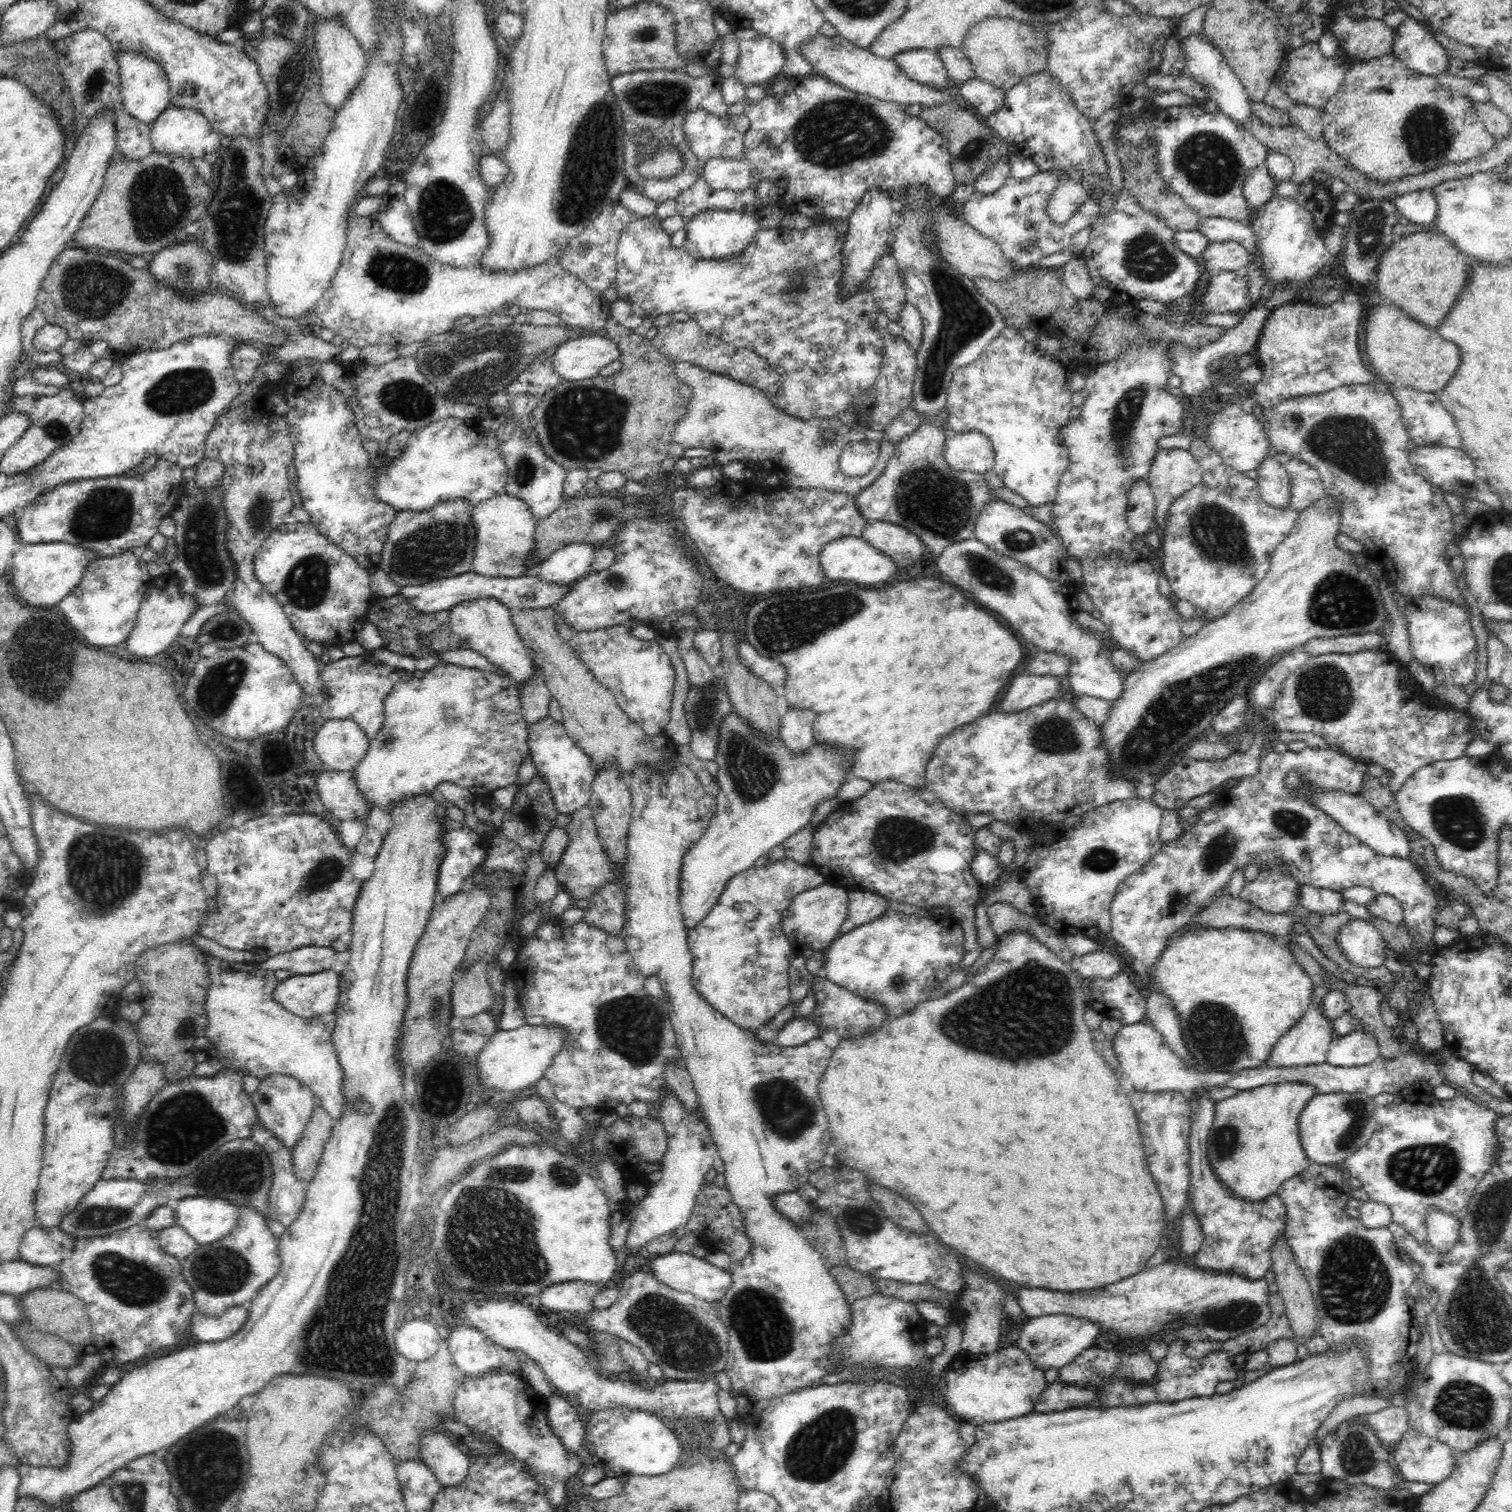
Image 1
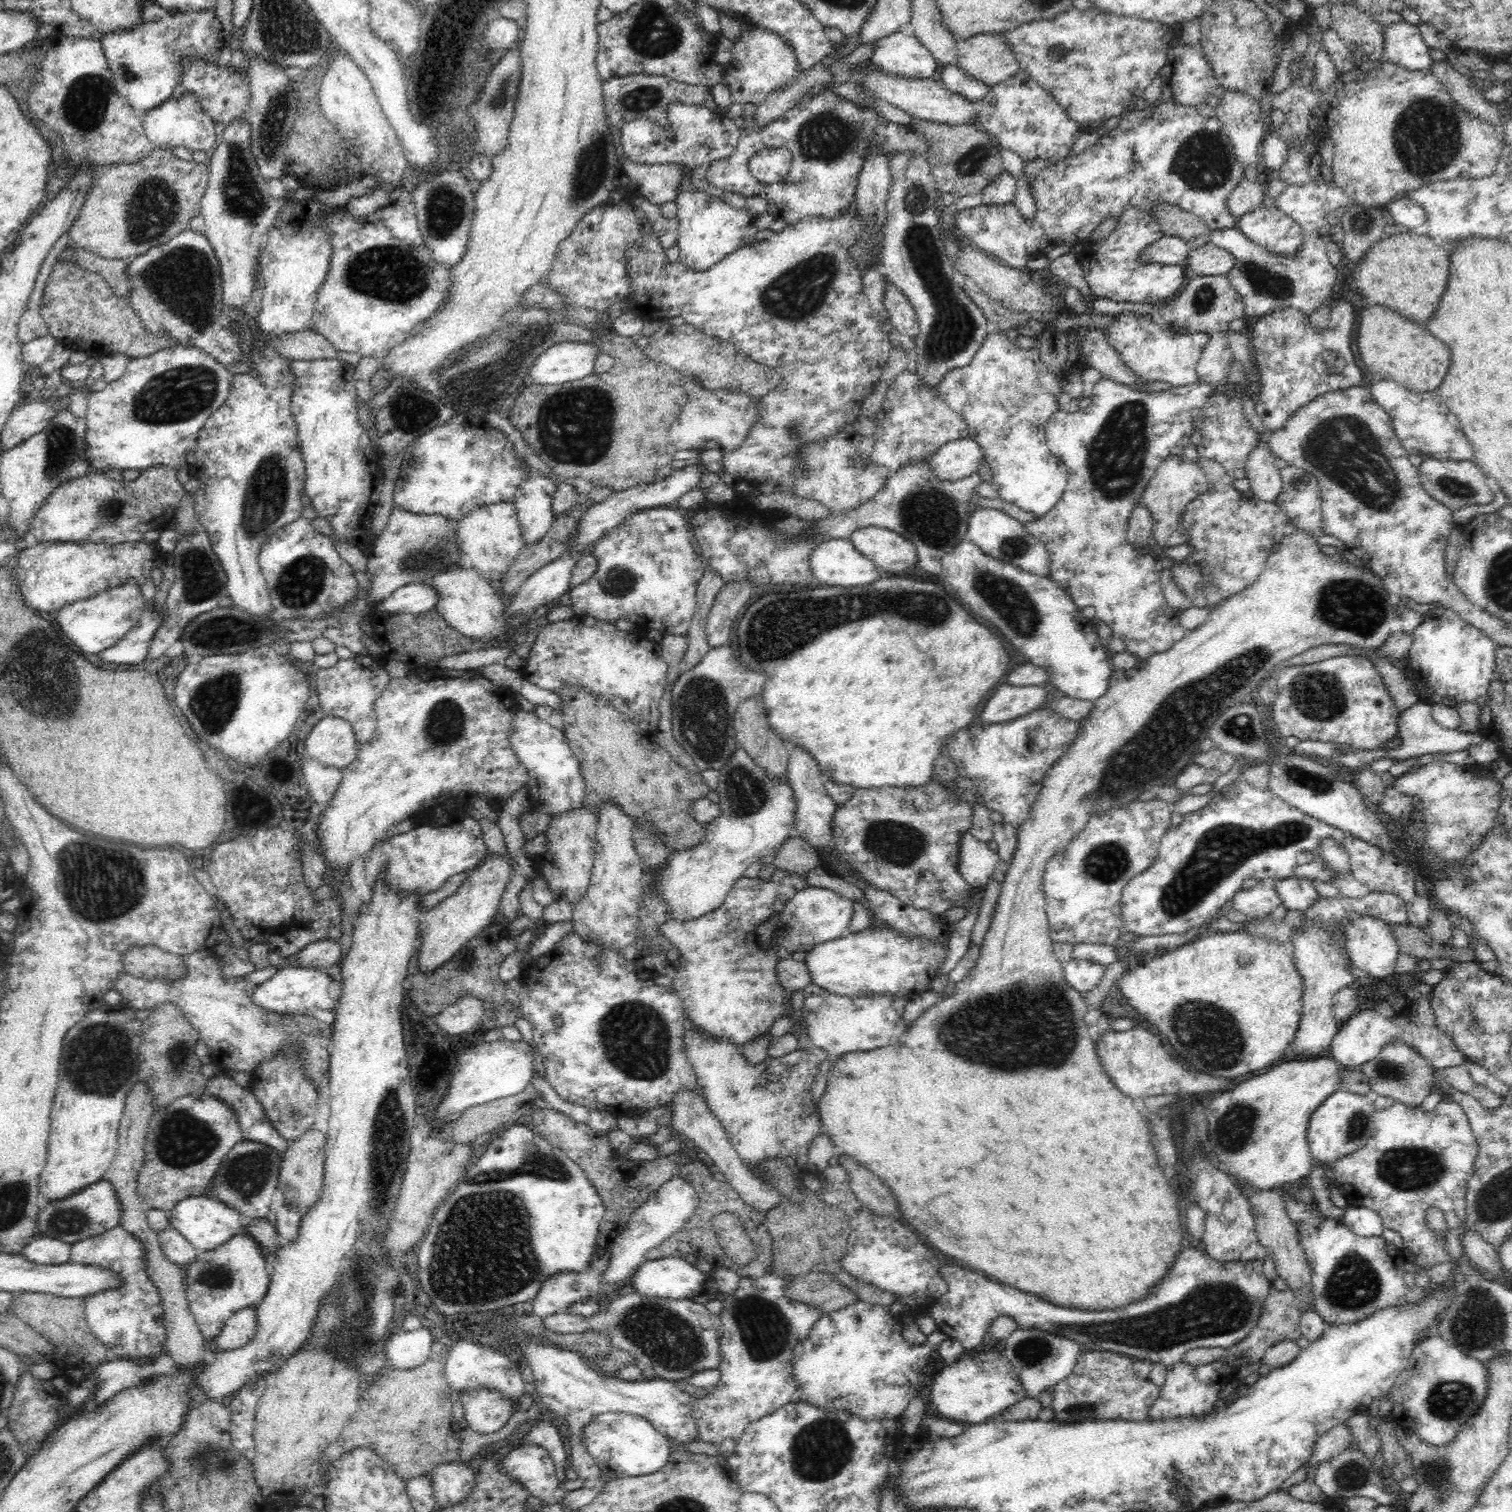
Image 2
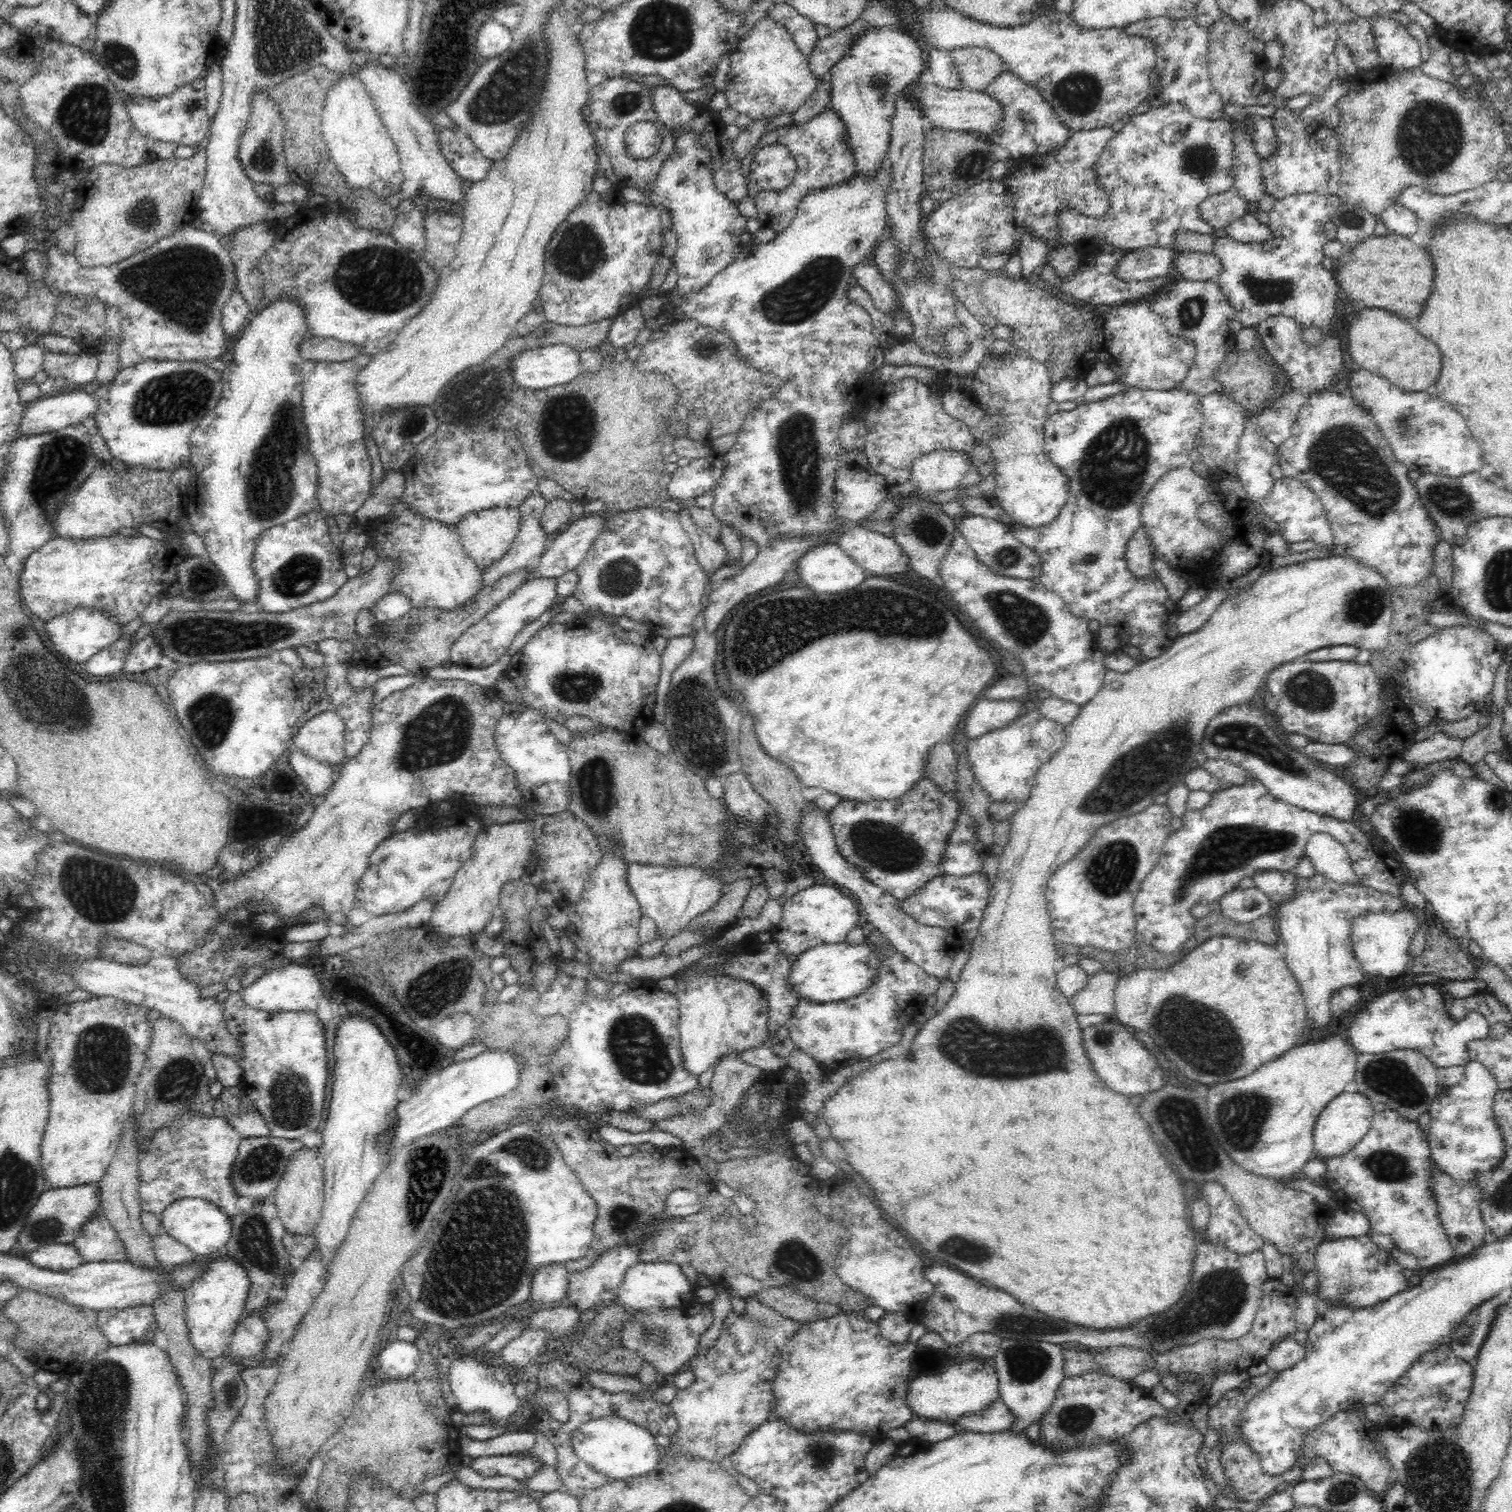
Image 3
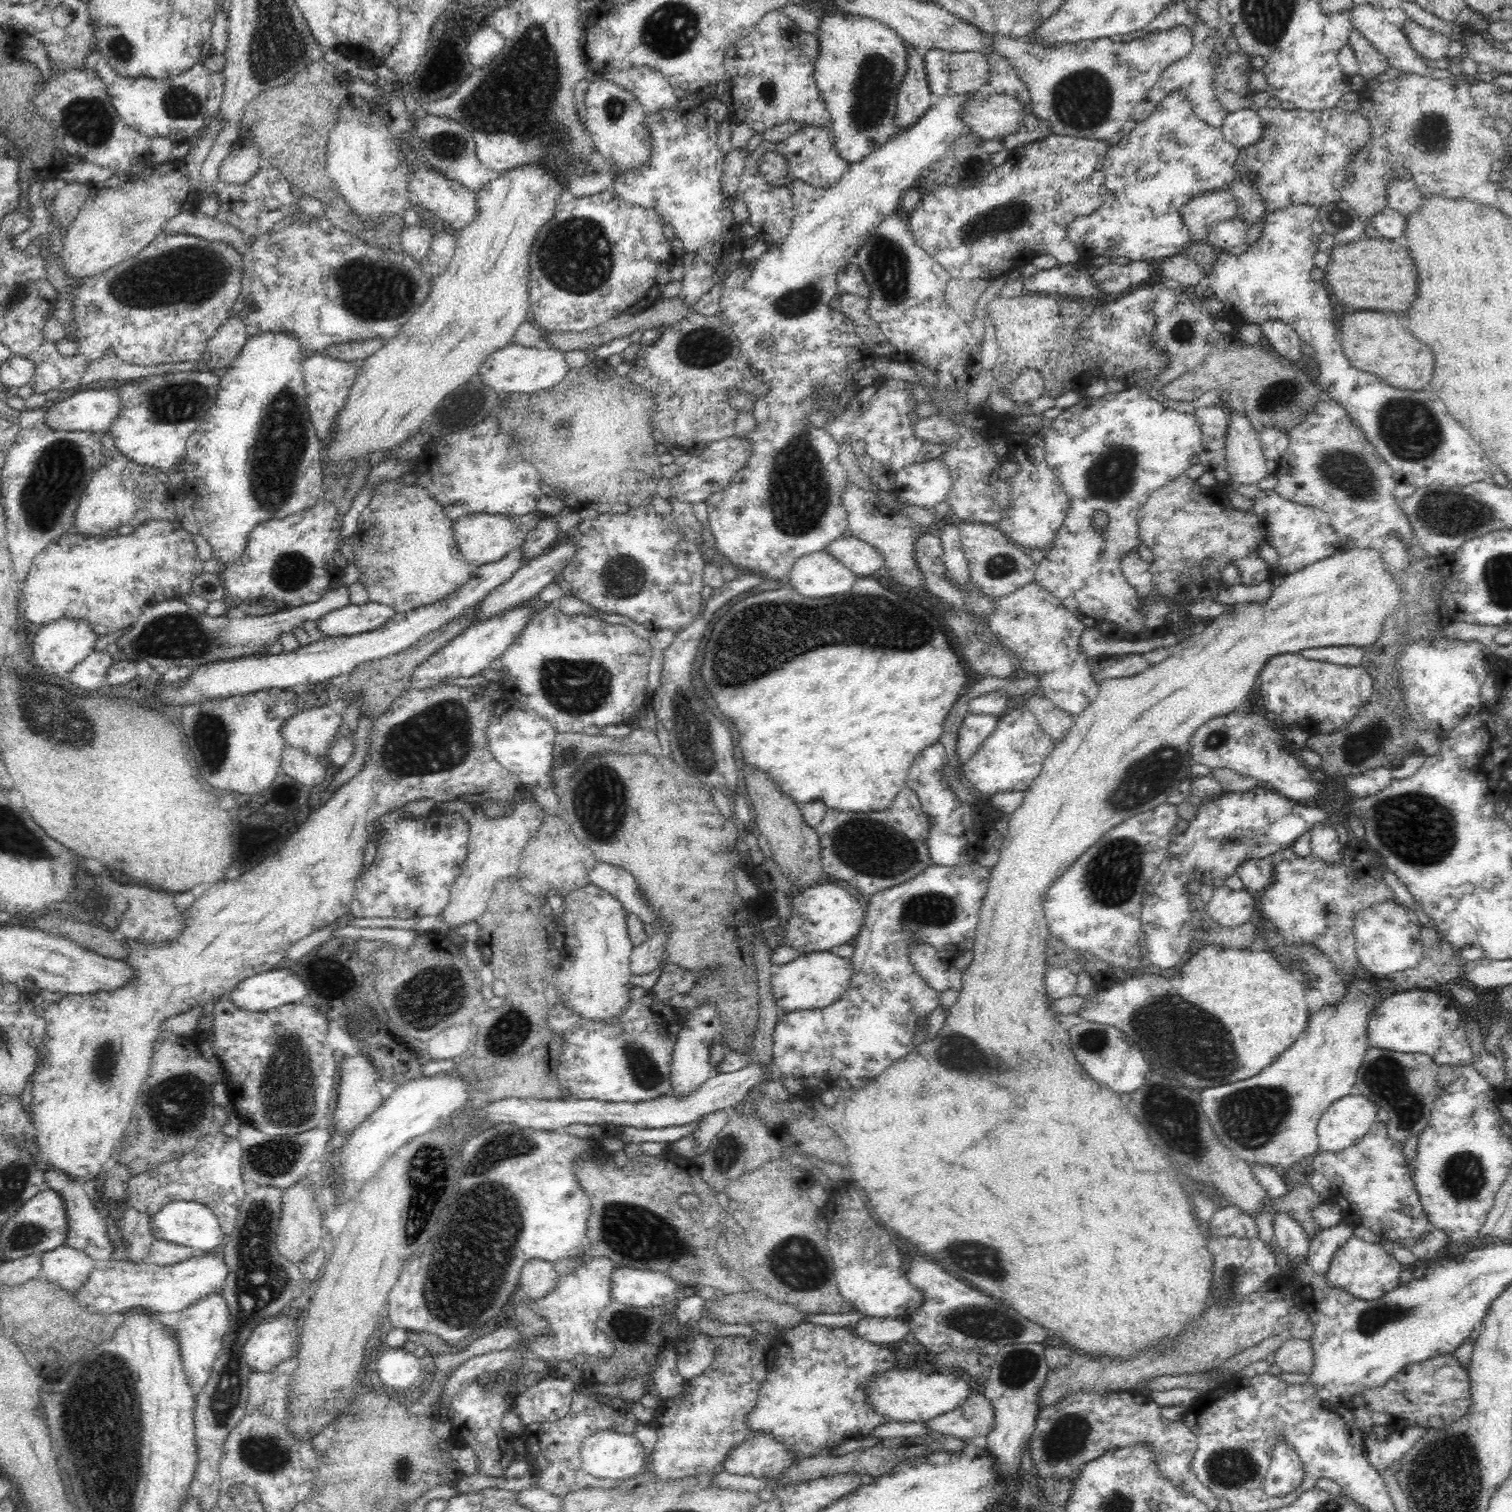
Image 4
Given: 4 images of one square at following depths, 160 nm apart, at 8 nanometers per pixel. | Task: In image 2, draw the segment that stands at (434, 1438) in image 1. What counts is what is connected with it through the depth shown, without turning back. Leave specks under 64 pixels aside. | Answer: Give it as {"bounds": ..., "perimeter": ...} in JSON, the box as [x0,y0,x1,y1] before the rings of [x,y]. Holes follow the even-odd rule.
{"bounds":[430,1461,476,1508],"perimeter":[[[459,1461],[438,1464],[430,1476],[437,1508],[446,1508],[466,1500],[476,1484],[475,1471],[475,1464],[462,1464]]]}

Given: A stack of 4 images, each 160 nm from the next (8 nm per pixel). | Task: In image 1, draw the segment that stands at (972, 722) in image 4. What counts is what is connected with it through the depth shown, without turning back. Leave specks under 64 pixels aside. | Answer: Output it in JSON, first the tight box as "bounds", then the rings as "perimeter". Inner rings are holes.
{"bounds":[994,672,1060,712],"perimeter":[[[1024,672],[1015,674],[1009,682],[1008,690],[1004,692],[1004,698],[994,709],[1000,712],[1026,710],[1056,698],[1058,690],[1060,690],[1060,676]]]}

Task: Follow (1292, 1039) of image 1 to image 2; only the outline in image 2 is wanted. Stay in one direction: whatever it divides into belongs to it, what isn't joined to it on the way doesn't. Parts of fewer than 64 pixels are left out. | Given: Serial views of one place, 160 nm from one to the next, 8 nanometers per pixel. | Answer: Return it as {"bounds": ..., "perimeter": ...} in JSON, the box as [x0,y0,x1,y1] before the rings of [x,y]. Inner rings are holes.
{"bounds":[1287,891,1407,1058],"perimeter":[[[1370,891],[1366,896],[1355,899],[1340,894],[1339,897],[1324,897],[1320,895],[1317,902],[1305,910],[1305,921],[1296,929],[1288,948],[1293,951],[1295,967],[1303,982],[1303,1013],[1294,1036],[1294,1042],[1287,1049],[1289,1054],[1302,1054],[1305,1058],[1318,1057],[1331,1046],[1339,1031],[1340,1021],[1334,1016],[1332,1000],[1336,992],[1344,987],[1354,986],[1362,977],[1350,970],[1349,954],[1345,942],[1333,932],[1342,920],[1346,920],[1352,912],[1370,915],[1390,924],[1407,923],[1406,903],[1398,896],[1389,892]]]}

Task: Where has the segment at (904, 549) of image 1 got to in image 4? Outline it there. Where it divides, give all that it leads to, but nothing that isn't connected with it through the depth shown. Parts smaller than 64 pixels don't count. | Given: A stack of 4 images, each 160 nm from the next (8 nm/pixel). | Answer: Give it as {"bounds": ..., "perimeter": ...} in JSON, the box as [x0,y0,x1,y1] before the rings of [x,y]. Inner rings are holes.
{"bounds":[825,536,886,576],"perimeter":[[[842,536],[832,540],[825,546],[825,551],[849,568],[854,576],[885,572],[886,558],[881,551],[855,536]]]}

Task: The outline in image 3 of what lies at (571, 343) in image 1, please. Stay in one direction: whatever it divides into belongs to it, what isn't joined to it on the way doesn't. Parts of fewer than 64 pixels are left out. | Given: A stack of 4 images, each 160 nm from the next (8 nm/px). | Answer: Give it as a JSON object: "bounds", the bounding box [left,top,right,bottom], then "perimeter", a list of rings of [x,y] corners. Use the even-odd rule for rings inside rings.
{"bounds":[511,344,584,390],"perimeter":[[[564,344],[520,352],[514,356],[511,366],[514,384],[534,390],[568,384],[584,371],[580,351]]]}

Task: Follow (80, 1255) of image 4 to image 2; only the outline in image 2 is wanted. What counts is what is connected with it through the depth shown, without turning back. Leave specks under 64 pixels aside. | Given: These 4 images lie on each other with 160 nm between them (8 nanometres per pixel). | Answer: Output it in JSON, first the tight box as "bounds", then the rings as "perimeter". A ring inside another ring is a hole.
{"bounds":[20,1234,72,1265],"perimeter":[[[34,1234],[20,1254],[31,1263],[39,1265],[59,1265],[70,1263],[72,1260],[71,1245],[54,1237]]]}

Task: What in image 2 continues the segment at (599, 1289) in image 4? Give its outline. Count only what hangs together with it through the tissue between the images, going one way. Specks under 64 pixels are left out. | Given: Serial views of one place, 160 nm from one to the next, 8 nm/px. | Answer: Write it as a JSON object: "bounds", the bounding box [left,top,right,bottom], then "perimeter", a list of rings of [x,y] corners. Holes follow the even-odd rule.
{"bounds":[602,1176,699,1284],"perimeter":[[[674,1176],[666,1180],[656,1192],[648,1196],[624,1224],[621,1232],[609,1240],[609,1263],[602,1273],[602,1281],[616,1284],[634,1275],[634,1271],[648,1258],[649,1250],[660,1246],[666,1238],[676,1234],[698,1208],[699,1199],[685,1176]]]}

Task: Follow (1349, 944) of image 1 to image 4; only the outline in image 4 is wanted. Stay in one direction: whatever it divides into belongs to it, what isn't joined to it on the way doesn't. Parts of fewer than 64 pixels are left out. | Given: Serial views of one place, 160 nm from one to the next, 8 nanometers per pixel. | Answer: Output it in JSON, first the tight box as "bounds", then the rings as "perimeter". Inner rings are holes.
{"bounds":[1354,901,1423,977],"perimeter":[[[1396,901],[1373,904],[1357,914],[1354,926],[1359,964],[1380,977],[1414,968],[1423,958],[1421,925],[1411,908]]]}

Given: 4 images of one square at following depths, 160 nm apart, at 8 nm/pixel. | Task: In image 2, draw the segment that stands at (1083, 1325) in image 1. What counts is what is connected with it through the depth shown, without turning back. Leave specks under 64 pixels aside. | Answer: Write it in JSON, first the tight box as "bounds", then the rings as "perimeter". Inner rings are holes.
{"bounds":[1003,1327,1084,1400],"perimeter":[[[1018,1327],[1006,1340],[1003,1355],[1009,1360],[1014,1372],[1017,1372],[1025,1397],[1036,1400],[1041,1392],[1053,1390],[1060,1380],[1064,1380],[1073,1371],[1082,1349],[1084,1346],[1072,1340],[1054,1336],[1038,1328]]]}

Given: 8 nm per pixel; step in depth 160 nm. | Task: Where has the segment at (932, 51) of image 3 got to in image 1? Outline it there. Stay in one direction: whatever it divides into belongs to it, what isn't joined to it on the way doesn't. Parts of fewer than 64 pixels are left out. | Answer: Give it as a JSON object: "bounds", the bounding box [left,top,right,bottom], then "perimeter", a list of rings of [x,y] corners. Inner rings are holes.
{"bounds":[953,77,1005,118],"perimeter":[[[976,77],[956,83],[953,93],[961,102],[970,104],[978,114],[986,118],[997,111],[1005,99],[1005,91]]]}

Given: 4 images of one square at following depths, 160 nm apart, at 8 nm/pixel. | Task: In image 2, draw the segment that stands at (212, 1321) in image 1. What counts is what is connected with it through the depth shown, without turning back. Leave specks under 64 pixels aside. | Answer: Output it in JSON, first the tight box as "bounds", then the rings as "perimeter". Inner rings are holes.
{"bounds":[214,1307,257,1351],"perimeter":[[[245,1307],[234,1312],[226,1325],[214,1336],[216,1346],[221,1351],[235,1350],[246,1347],[254,1338],[257,1327],[257,1315],[254,1307]]]}

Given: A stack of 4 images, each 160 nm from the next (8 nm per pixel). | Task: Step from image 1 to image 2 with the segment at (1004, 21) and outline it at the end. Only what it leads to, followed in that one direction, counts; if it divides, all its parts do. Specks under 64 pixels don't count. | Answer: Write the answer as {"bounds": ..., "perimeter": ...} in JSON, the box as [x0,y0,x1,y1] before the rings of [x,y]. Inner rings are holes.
{"bounds":[957,33,1020,87],"perimeter":[[[978,33],[959,40],[957,66],[990,87],[1020,71],[1015,54],[999,33]]]}

